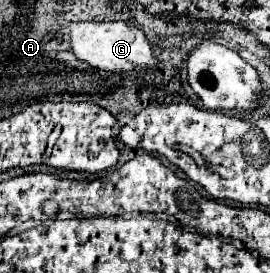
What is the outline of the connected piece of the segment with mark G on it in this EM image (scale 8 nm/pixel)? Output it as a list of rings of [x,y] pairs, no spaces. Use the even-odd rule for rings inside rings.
[[[76,21],[76,23],[68,25],[68,35],[70,35],[70,43],[72,43],[70,51],[78,59],[82,59],[88,65],[98,67],[102,71],[132,71],[134,67],[156,67],[152,47],[150,47],[146,35],[138,27],[128,25],[124,21]]]

